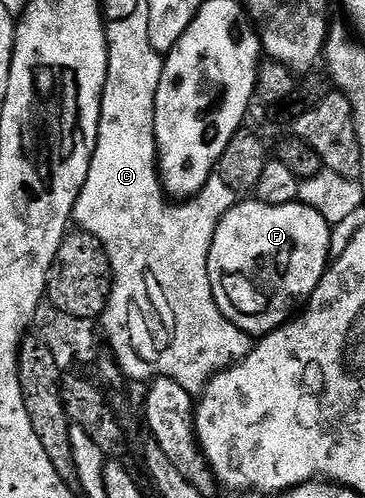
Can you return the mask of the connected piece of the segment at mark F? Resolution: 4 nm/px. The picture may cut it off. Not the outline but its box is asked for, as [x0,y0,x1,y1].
[209,198,333,338]

